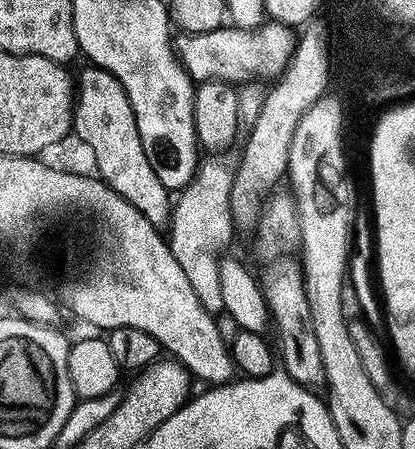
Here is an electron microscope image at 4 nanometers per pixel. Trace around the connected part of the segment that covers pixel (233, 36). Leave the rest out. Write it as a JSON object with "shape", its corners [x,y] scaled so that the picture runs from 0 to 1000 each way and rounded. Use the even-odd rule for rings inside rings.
{"shape":[[[639,49],[607,65],[537,58],[508,71],[443,71],[422,78],[414,91],[431,140],[465,180],[535,180],[583,192],[595,183],[627,183],[617,178],[670,178],[708,118],[713,80],[684,53]]]}

